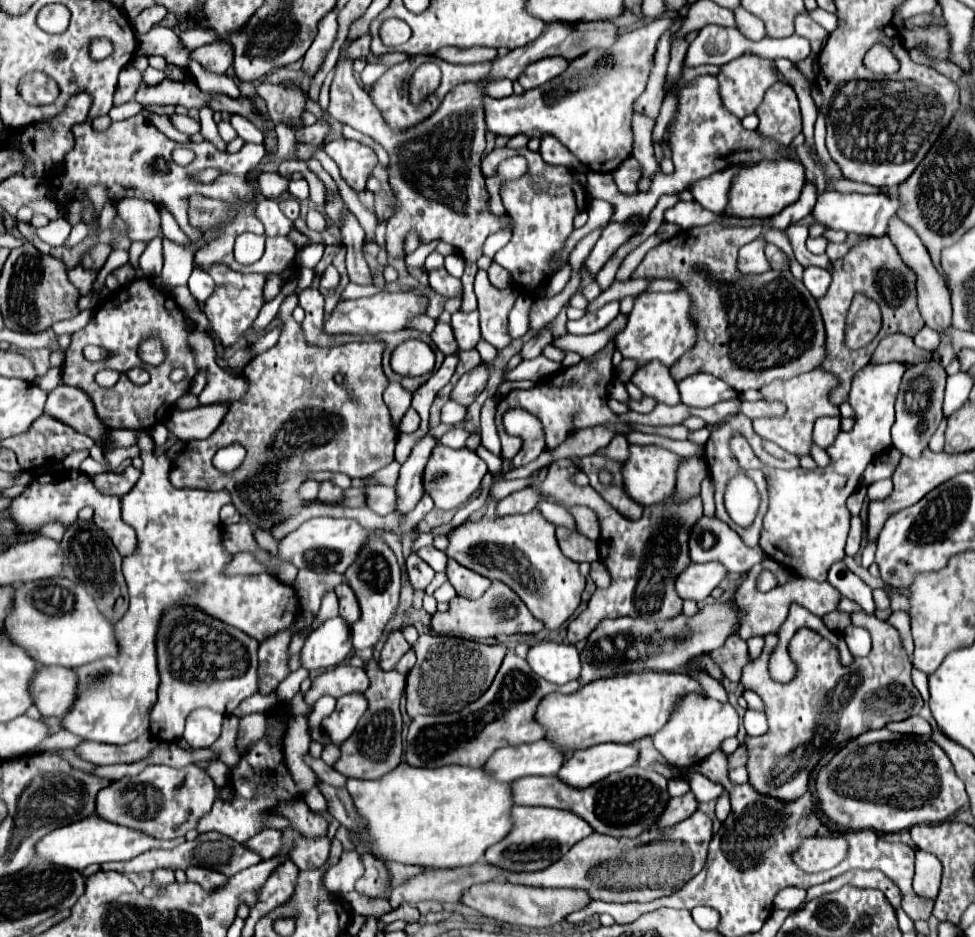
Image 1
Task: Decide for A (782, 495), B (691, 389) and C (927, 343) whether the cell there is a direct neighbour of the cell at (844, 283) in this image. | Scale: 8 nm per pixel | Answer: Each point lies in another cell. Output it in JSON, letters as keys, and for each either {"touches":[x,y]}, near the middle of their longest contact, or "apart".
{"A":{"touches":[853,377]},"B":"apart","C":{"touches":[918,330]}}

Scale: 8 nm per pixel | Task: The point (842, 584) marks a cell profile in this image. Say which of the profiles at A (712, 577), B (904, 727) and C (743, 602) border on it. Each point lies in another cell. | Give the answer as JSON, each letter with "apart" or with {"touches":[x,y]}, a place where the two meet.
{"A":"apart","B":"apart","C":{"touches":[834,587]}}

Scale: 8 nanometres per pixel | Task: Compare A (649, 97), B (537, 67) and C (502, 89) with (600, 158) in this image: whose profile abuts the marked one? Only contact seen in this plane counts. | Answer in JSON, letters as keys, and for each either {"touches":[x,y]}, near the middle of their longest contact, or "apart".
{"A":{"touches":[657,45]},"B":{"touches":[550,80]},"C":{"touches":[500,98]}}

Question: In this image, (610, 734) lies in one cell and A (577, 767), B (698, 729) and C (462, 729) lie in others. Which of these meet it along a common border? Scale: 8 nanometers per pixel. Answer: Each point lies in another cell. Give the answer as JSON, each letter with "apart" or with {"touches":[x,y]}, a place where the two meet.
{"A":{"touches":[602,743]},"B":{"touches":[675,706]},"C":{"touches":[540,702]}}

